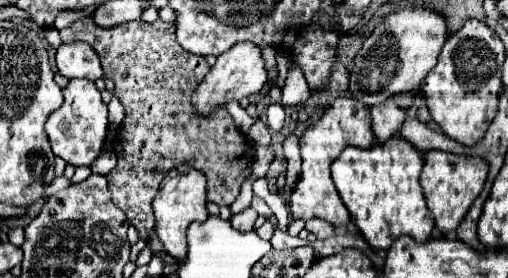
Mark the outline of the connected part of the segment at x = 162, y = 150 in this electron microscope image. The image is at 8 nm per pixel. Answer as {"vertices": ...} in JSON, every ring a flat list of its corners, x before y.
{"vertices":[[92,16,76,20,72,26,60,30,62,42,74,42,74,40,84,40,88,42,96,54,102,60,102,70,104,78,114,82,114,96,122,102,126,108,126,116,134,122,122,122,120,126,120,136,114,144,114,152,118,156,116,168,106,176,108,186,114,198,114,204,124,210,132,226,138,230,138,234,148,240,152,230,154,230,154,212,152,212,152,198,158,192,158,186,166,172,170,168,180,166,182,162,192,162,196,170,202,170,208,178,208,200,216,202,218,206,226,204,230,206,238,192,240,184,246,176,250,176,250,166,252,166,252,150,248,140,242,136,242,132,234,126,232,118,228,112,220,106,218,114,210,114,210,118,194,118,190,110,190,98,194,90,198,88,198,82,206,76,206,70,210,70,208,62,200,54,190,54,182,50,176,42,176,26,173,22,165,22,158,19,156,22,149,24,142,20,131,21,126,24,118,25,111,29,94,26]]}

